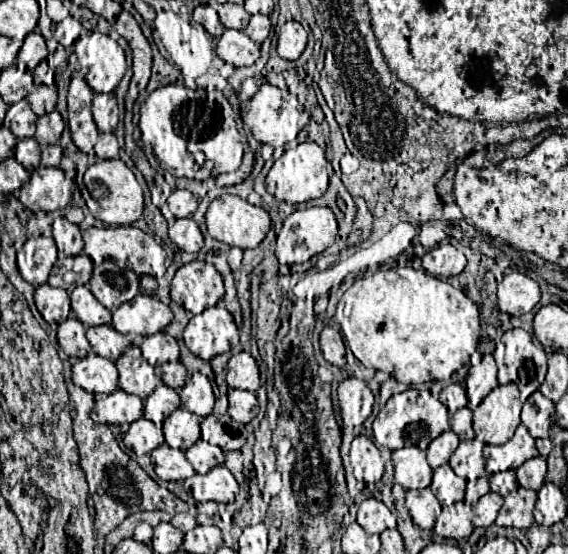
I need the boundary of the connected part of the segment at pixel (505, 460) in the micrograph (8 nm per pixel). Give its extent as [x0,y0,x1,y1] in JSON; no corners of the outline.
[483,425,539,475]

